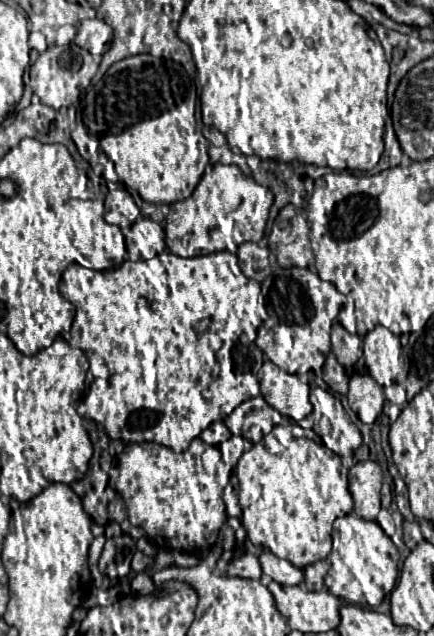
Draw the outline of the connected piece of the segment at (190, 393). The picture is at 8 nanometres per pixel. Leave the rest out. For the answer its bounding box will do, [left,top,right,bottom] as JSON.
[59,250,268,451]

